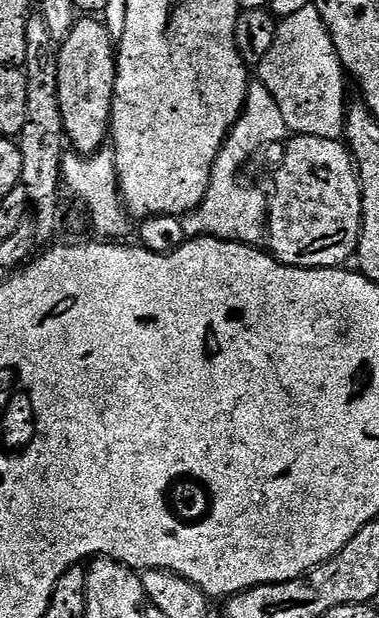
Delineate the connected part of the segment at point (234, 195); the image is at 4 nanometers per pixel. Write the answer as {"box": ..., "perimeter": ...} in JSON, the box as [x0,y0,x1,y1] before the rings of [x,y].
{"box":[181,83,287,245],"perimeter":[[[250,83],[245,108],[213,163],[207,192],[199,207],[181,220],[186,237],[214,236],[217,240],[235,240],[238,244],[260,245],[267,236],[267,196],[253,184],[240,184],[237,171],[268,144],[280,145],[286,139],[287,129],[279,102],[271,98],[267,86]]]}

